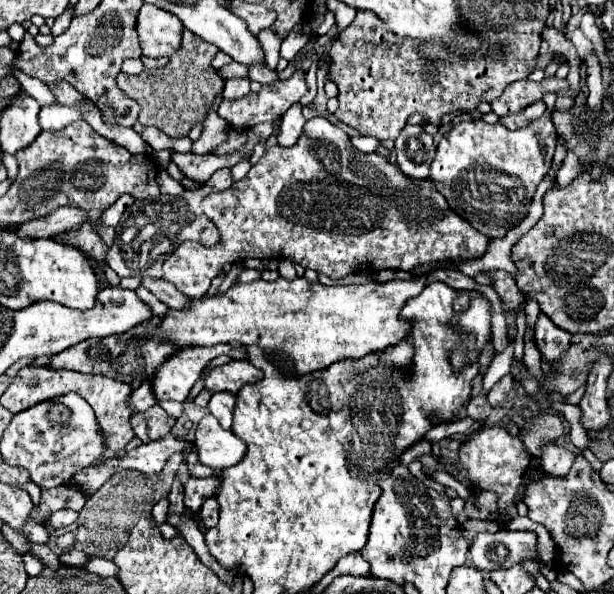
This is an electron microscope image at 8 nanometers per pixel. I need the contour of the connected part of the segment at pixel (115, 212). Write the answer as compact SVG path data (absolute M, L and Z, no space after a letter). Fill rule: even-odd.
M123 197L123 199L119 199L119 201L115 201L105 213L103 213L103 223L105 225L117 225L119 223L119 219L121 219L121 215L123 215L123 211L129 207L133 203L133 197Z

